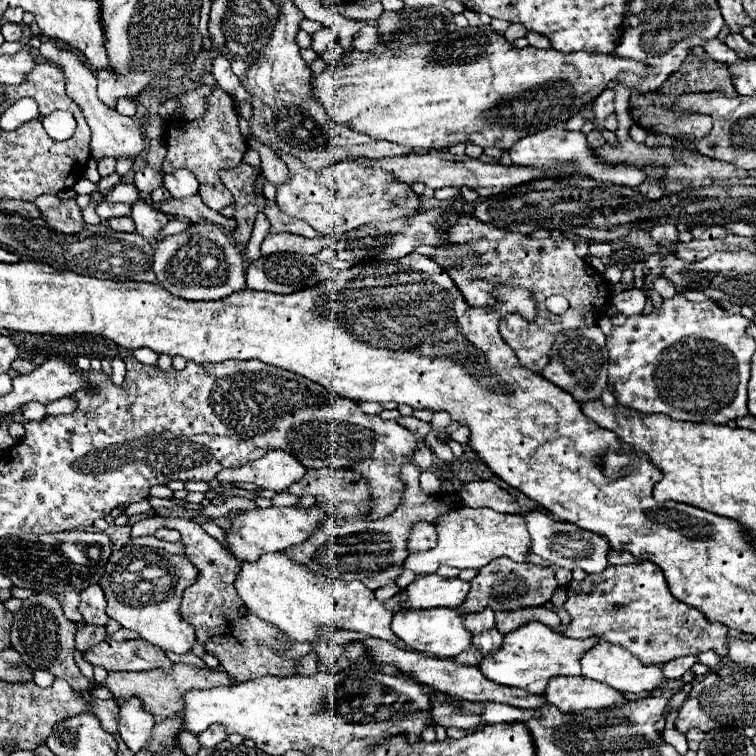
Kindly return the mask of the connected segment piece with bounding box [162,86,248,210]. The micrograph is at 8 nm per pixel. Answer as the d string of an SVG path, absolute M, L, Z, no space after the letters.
M214 86L210 96L206 98L206 112L200 120L170 118L164 132L164 146L168 150L162 162L164 174L172 174L180 168L190 170L200 184L200 198L212 210L222 210L234 202L232 194L218 178L218 170L238 166L243 160L244 152L248 150L248 144L238 128L236 104L228 92L224 92L220 86Z

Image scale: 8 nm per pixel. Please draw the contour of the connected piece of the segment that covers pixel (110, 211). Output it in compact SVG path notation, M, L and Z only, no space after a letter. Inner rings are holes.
M102 200L98 206L98 216L102 220L108 220L112 216L130 216L130 204L112 204Z

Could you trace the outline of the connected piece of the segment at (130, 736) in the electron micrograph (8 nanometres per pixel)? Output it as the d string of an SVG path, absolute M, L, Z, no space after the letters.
M136 696L120 704L118 732L134 754L150 742L152 726L154 726L154 716L144 712L144 706L140 704L140 700L136 700Z

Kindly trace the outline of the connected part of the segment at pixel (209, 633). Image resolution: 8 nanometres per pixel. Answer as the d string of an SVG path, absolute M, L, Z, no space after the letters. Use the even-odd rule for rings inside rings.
M162 514L142 518L132 524L132 536L154 534L158 528L174 528L180 532L184 554L194 560L192 564L200 572L198 580L184 592L182 616L186 622L194 626L198 642L202 642L210 654L218 656L222 670L228 672L238 682L248 682L266 674L292 676L296 668L296 660L286 660L280 654L282 650L288 648L290 640L270 622L264 622L258 616L250 614L234 588L240 562L228 550L224 550L220 542L208 536L200 524L186 518L162 516Z

